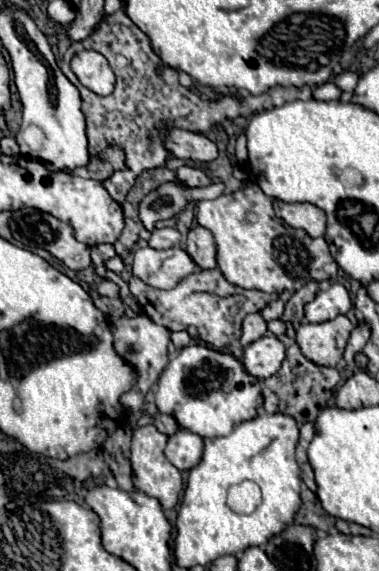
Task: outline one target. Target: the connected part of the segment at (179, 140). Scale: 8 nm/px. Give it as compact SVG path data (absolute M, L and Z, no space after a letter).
M182 128L168 130L164 138L164 148L176 158L184 158L192 162L210 162L218 156L218 148L214 142L210 142L202 134L188 132Z

